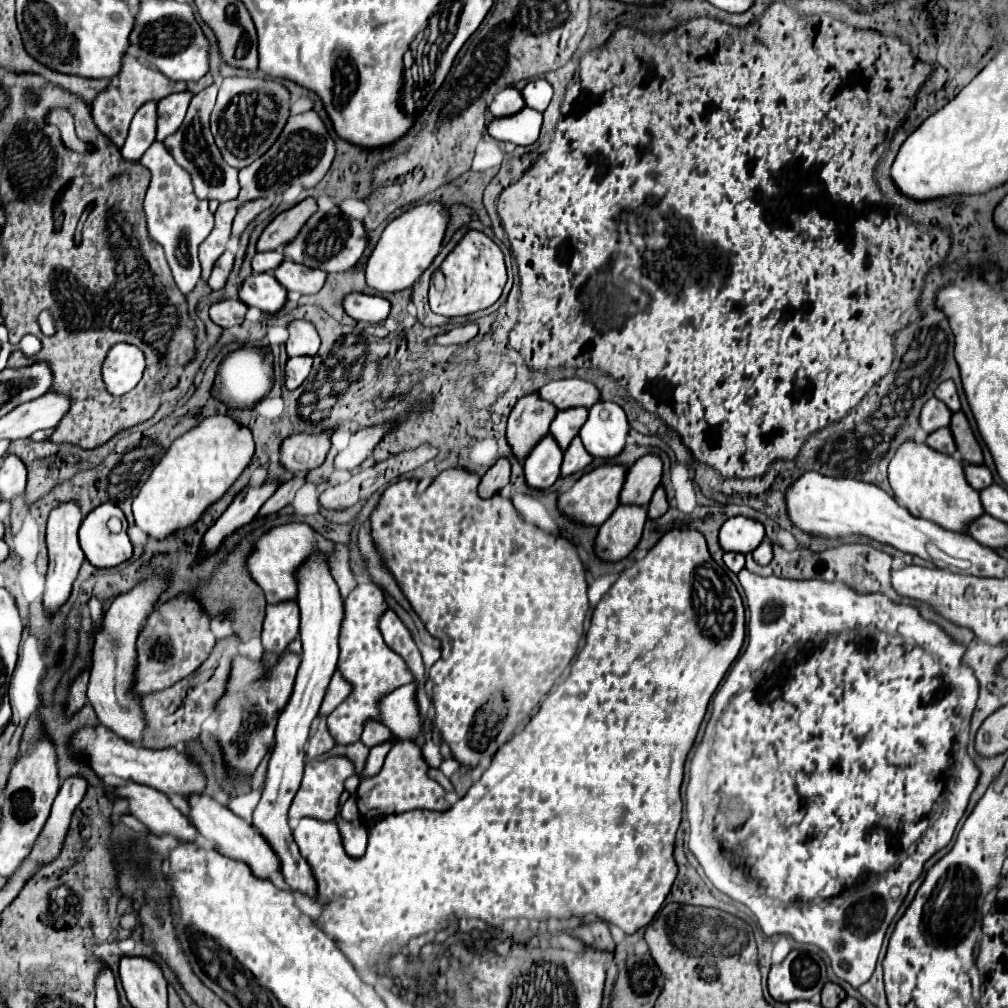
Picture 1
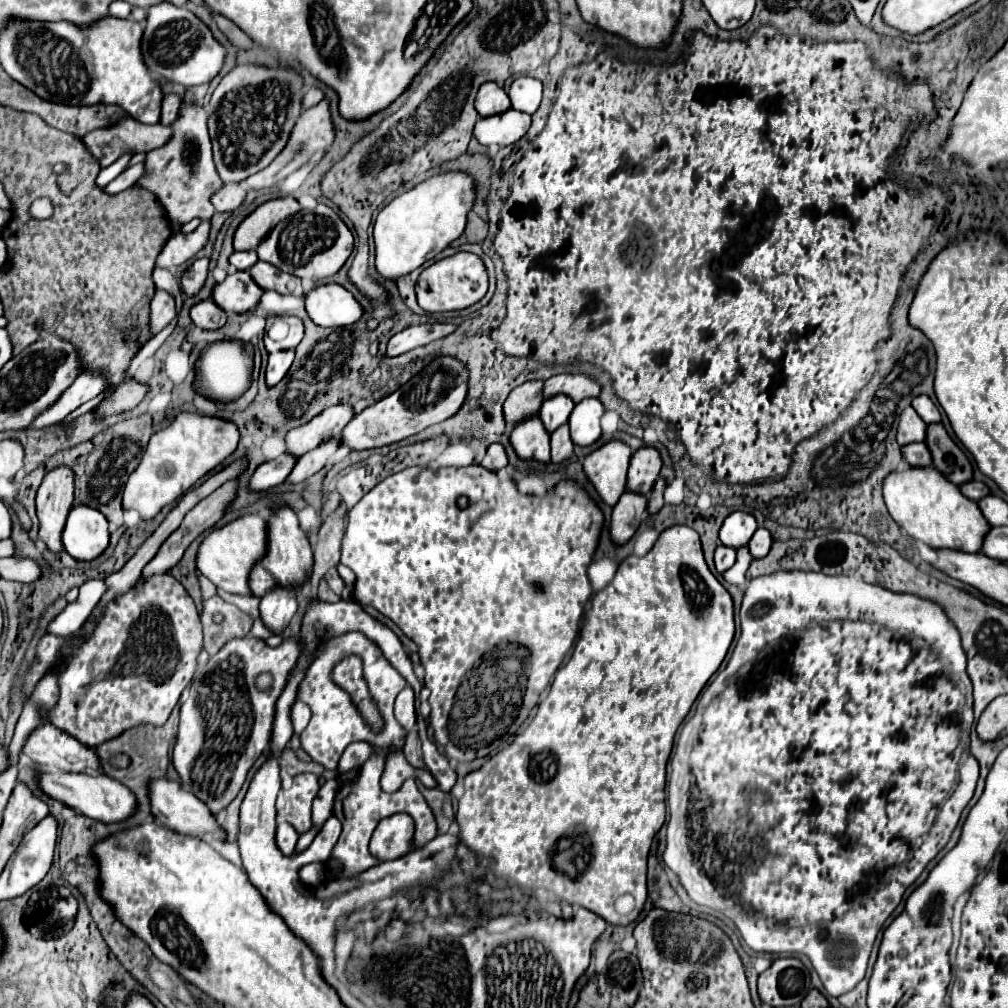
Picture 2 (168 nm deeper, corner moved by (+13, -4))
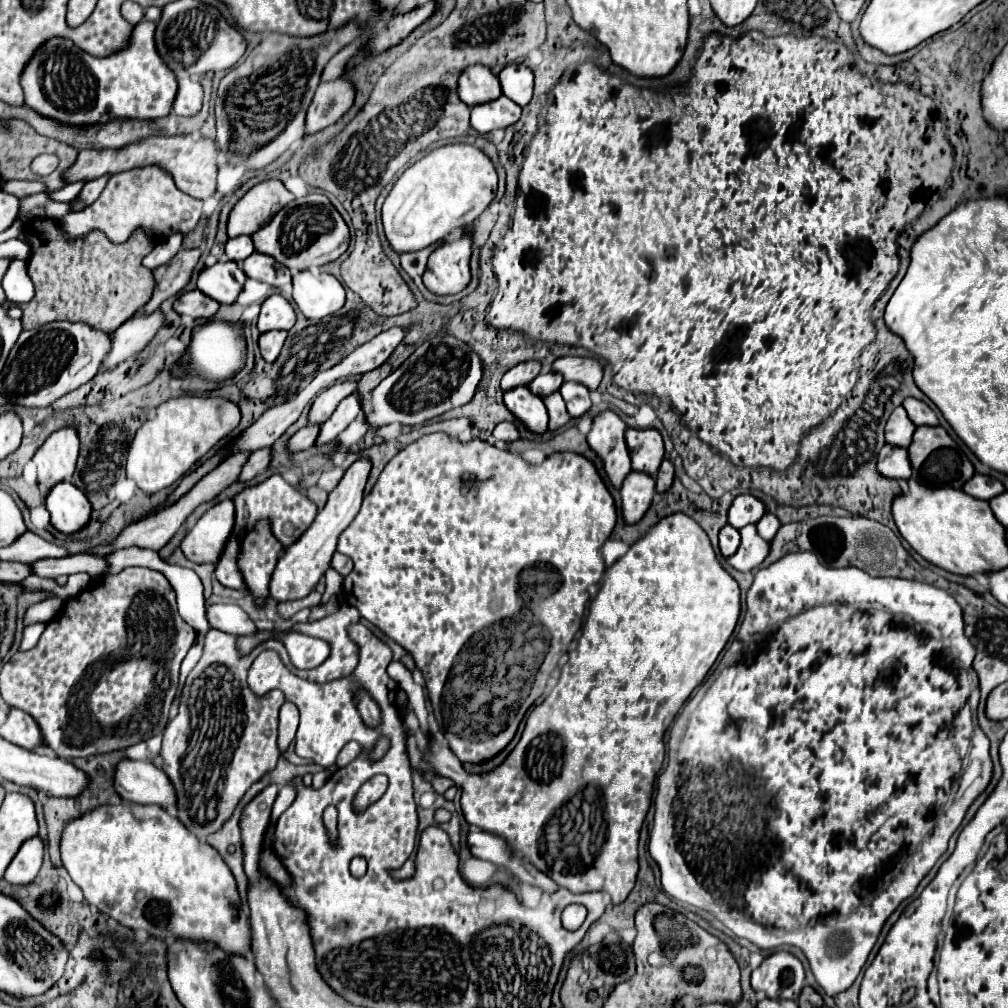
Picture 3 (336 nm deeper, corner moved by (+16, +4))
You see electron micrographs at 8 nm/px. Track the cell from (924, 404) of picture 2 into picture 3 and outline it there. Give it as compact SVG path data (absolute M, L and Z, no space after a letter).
M908 398L908 400L904 400L902 406L906 408L910 420L916 426L936 426L938 424L938 418L936 418L934 410L926 402L916 400L916 398Z

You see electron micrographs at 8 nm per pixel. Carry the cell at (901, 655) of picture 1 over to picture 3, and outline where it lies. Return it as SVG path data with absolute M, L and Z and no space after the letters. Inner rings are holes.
M794 552L794 554L788 554L782 560L778 560L778 562L774 562L774 564L770 564L766 568L760 568L756 572L754 582L752 582L752 586L750 586L750 590L746 594L746 616L742 620L742 626L738 630L738 636L736 636L729 647L734 647L732 656L734 658L742 658L742 660L736 660L734 662L734 658L732 658L730 666L724 666L720 670L720 674L716 676L714 682L706 680L701 685L701 688L685 703L687 705L681 708L669 729L667 755L670 762L678 764L678 770L674 766L668 766L658 776L658 794L654 796L656 816L654 816L654 828L650 832L648 850L650 850L650 856L660 866L662 888L664 888L664 892L668 896L672 896L678 902L684 902L684 904L690 904L690 906L704 908L704 910L712 912L738 938L746 938L746 940L750 940L752 944L756 944L762 950L777 950L785 948L787 945L798 946L798 958L810 962L810 968L812 968L812 972L816 976L816 982L824 988L824 992L828 996L834 996L834 994L844 992L846 988L852 986L852 982L860 974L862 966L866 964L866 958L868 958L868 954L870 954L870 950L872 950L872 946L874 946L874 942L876 942L876 938L878 938L878 934L880 934L882 924L886 922L886 918L898 908L898 904L904 898L908 898L916 890L916 886L920 884L920 880L930 872L930 868L936 864L936 860L946 852L948 840L954 834L954 830L960 826L960 822L962 822L962 818L966 814L966 808L986 788L988 780L991 780L993 765L990 754L988 754L988 746L990 744L988 744L988 738L986 738L985 734L982 734L982 730L976 723L975 714L972 720L972 709L973 712L976 712L980 699L978 679L976 678L976 672L972 670L972 660L974 660L976 650L970 644L970 640L964 636L963 610L946 590L940 590L936 586L930 586L930 584L924 584L924 582L916 582L916 580L904 580L904 578L872 578L866 572L862 572L860 568L826 568L826 566L822 566L818 562L818 558L812 552ZM752 866L754 868L768 868L768 872L764 872L764 876L760 876L760 880L758 880L758 876L752 876Z

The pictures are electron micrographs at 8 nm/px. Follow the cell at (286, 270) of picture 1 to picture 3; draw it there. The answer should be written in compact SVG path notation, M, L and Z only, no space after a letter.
M254 252L246 260L242 260L242 270L246 272L248 278L258 280L258 282L266 282L274 288L282 288L292 282L290 270L284 268L284 264L276 262L272 256L258 254L258 252Z

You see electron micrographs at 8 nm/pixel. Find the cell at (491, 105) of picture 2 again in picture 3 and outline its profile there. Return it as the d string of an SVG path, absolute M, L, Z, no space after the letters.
M482 64L464 70L464 74L458 80L458 90L460 90L460 100L464 100L468 106L492 102L502 94L498 78L494 78L490 68Z

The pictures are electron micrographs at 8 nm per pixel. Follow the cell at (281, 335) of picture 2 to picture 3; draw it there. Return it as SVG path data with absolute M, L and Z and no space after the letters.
M274 294L264 300L260 318L258 318L258 330L262 334L270 332L270 330L286 330L288 332L294 324L296 324L296 312L286 298Z

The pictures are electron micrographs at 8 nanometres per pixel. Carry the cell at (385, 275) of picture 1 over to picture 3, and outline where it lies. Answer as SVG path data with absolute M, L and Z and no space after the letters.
M448 144L432 150L406 168L382 204L382 226L398 254L418 252L470 226L496 194L498 176L490 158L470 144Z

